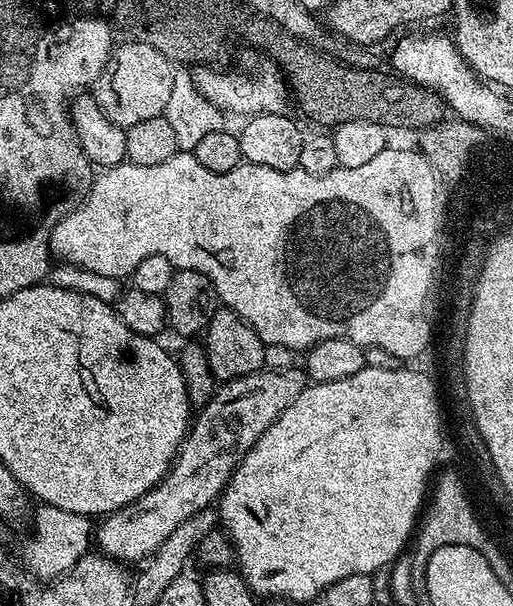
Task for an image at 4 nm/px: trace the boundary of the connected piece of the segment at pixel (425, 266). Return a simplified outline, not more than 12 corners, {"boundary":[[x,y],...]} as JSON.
{"boundary":[[419,149],[100,170],[51,254],[205,273],[265,345],[432,346]]}

